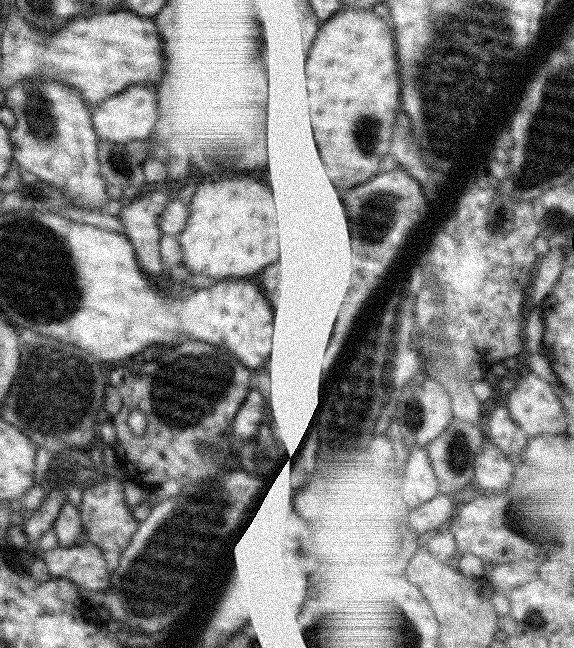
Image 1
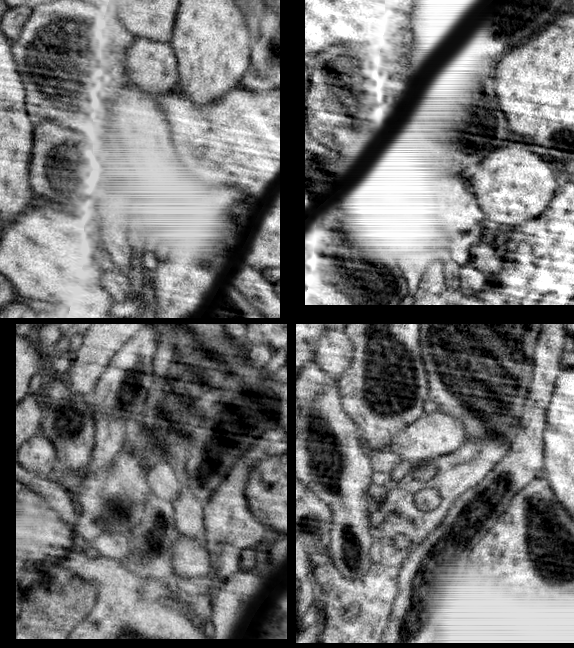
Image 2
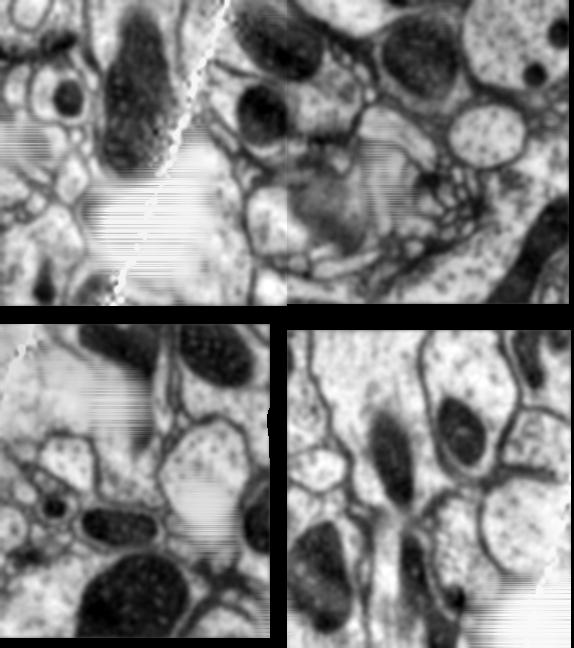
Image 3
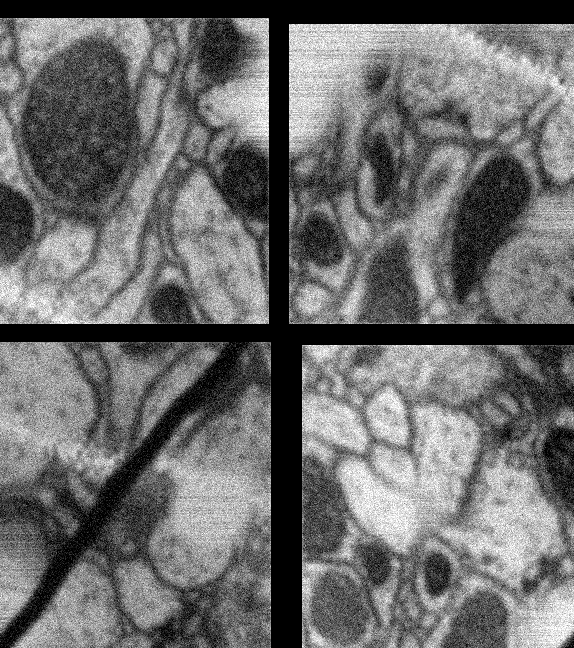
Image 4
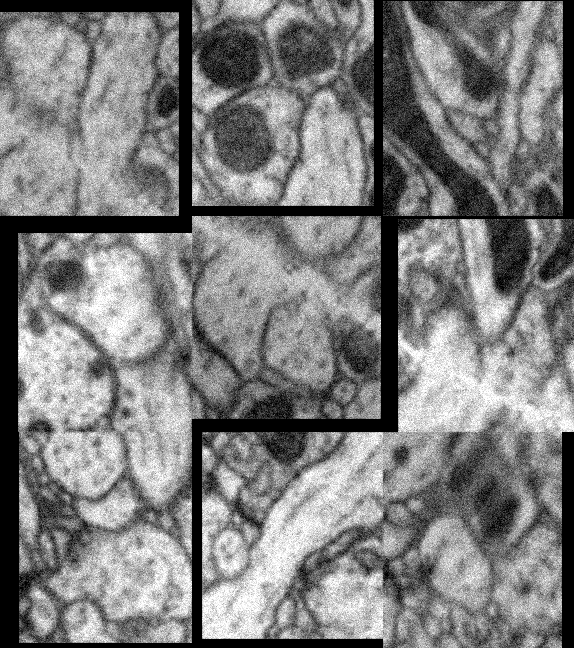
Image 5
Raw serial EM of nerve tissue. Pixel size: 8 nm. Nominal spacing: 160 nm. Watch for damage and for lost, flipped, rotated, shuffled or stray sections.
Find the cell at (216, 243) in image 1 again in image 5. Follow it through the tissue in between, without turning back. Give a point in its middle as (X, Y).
(235, 293)

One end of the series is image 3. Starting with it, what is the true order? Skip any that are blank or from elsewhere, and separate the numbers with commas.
3, 1, 2, 4, 5

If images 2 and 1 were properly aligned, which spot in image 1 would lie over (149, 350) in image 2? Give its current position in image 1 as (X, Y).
(402, 343)

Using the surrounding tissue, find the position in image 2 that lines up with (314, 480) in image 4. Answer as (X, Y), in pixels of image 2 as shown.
(82, 49)

